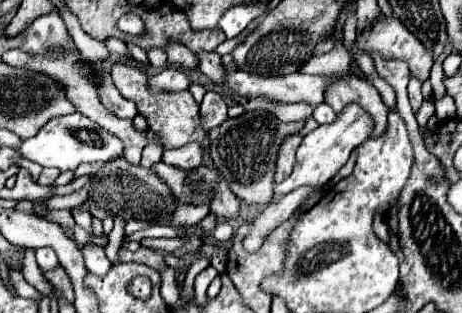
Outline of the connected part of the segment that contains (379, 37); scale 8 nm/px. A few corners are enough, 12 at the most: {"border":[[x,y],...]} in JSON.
{"border":[[383,17],[357,39],[359,51],[375,49],[405,59],[421,81],[433,55],[397,19]]}

